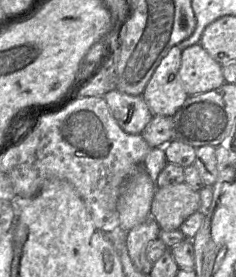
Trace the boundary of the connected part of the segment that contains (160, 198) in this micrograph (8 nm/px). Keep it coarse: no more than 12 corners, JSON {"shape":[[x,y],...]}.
{"shape":[[183,182],[156,189],[150,216],[179,229],[200,208],[199,191]]}

